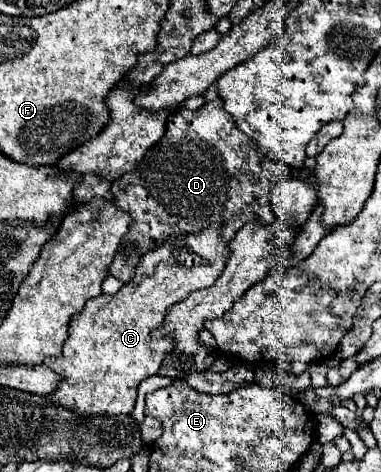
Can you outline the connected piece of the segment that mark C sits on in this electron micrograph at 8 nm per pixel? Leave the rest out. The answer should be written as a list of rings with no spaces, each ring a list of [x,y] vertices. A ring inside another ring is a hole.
[[[208,226],[196,236],[180,236],[180,240],[164,244],[158,252],[146,252],[140,258],[132,282],[124,284],[124,288],[112,296],[100,294],[88,300],[84,310],[72,316],[62,356],[46,362],[46,366],[60,376],[58,388],[46,394],[48,402],[68,408],[80,418],[130,414],[136,402],[138,384],[156,374],[164,356],[172,350],[170,336],[160,340],[152,336],[152,332],[162,326],[166,312],[174,304],[188,298],[190,292],[214,284],[228,256],[230,248],[220,240],[220,228],[216,226]],[[176,244],[188,244],[188,248],[206,258],[208,264],[194,268],[176,264],[176,260],[172,260],[172,248],[176,248]]]

